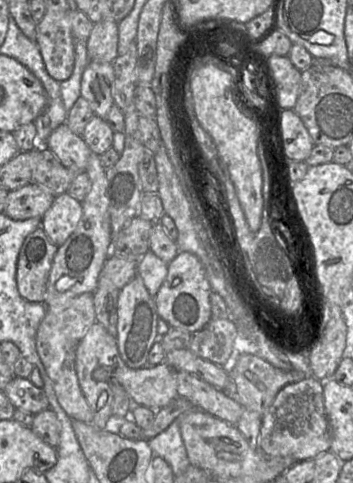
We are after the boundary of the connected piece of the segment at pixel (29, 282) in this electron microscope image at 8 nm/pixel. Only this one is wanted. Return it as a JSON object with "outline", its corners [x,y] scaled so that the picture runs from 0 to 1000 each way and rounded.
{"outline":[[[116,468],[74,489],[45,555],[48,600],[62,617],[85,625],[127,623],[136,571],[161,516]]]}

